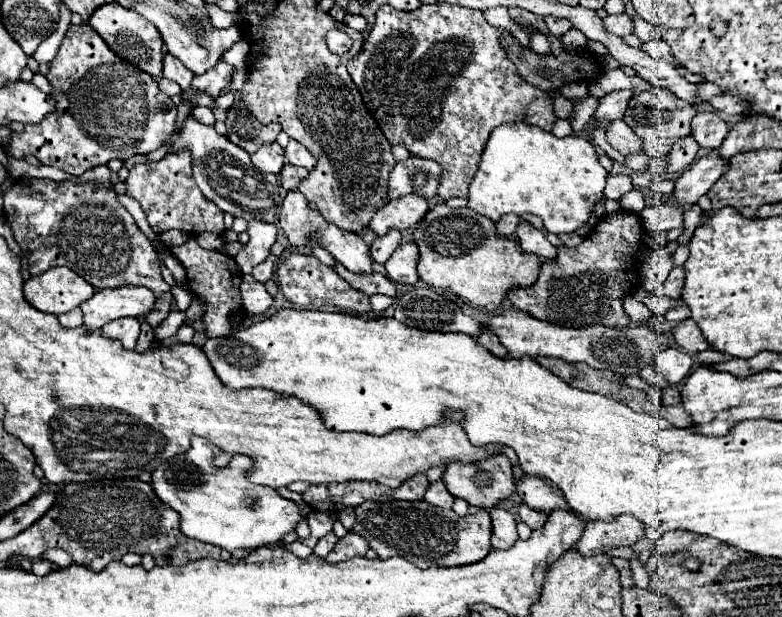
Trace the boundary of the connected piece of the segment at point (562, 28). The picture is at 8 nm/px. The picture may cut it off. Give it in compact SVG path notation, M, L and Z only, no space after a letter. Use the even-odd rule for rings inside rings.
M545 16L545 22L547 22L547 28L551 30L551 34L555 34L555 36L563 36L563 34L565 34L565 32L571 28L569 20L565 20L565 18Z

